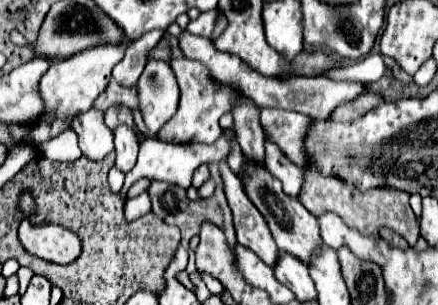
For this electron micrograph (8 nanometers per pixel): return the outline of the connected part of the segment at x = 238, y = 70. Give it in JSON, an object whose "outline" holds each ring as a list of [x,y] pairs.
{"outline":[[[183,32],[179,36],[179,46],[181,46],[185,58],[199,60],[201,64],[205,64],[213,78],[237,86],[245,96],[251,96],[251,100],[255,100],[255,104],[259,108],[285,108],[285,110],[303,112],[317,120],[325,120],[335,106],[349,102],[363,92],[363,84],[359,84],[359,82],[335,82],[335,80],[329,80],[323,76],[293,76],[293,78],[285,78],[285,80],[263,76],[261,72],[253,70],[247,62],[243,62],[239,56],[217,50],[209,38],[193,36],[189,32]]]}

